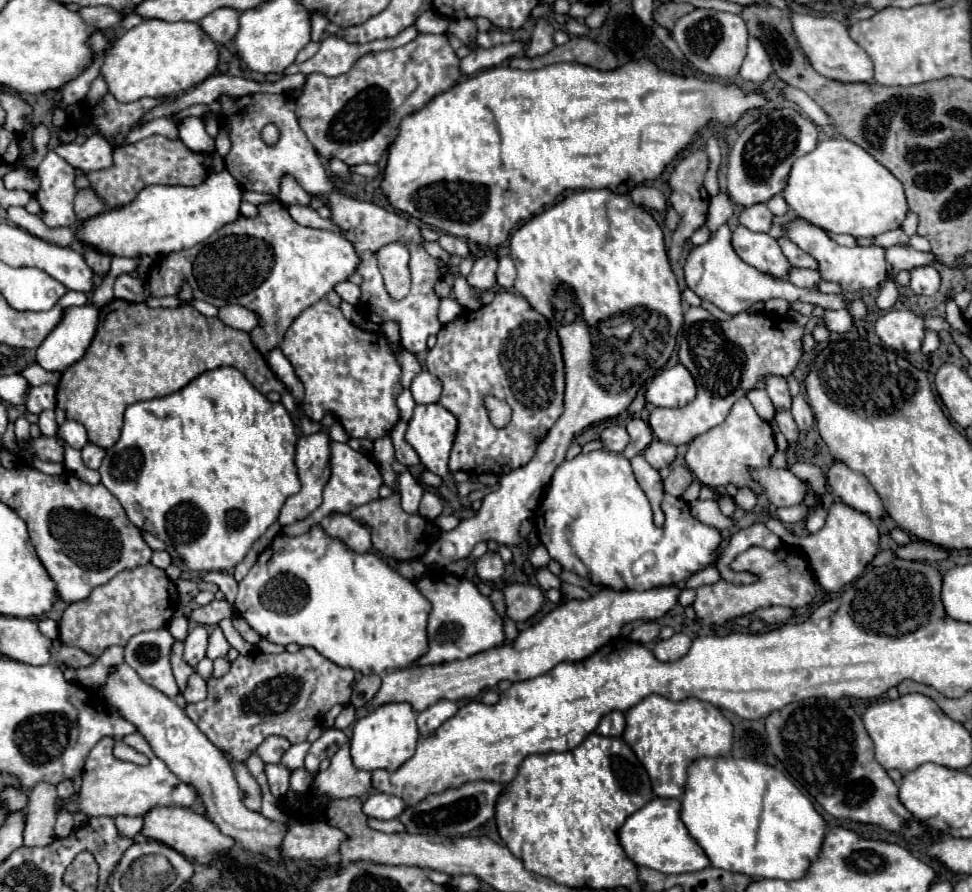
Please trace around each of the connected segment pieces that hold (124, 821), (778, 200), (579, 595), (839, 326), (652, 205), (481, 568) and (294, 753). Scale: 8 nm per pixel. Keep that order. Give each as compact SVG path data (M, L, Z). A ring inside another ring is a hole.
M120 815L120 817L114 819L114 823L116 823L116 829L122 837L136 837L142 829L142 817L124 817L124 815Z
M774 195L772 199L766 201L766 207L774 213L774 215L786 215L788 213L788 205L780 195Z
M562 583L560 593L562 593L566 599L588 599L588 597L590 597L590 593L588 593L586 589L574 587L574 585L570 585L570 583Z
M840 309L840 311L826 311L824 315L824 325L830 329L830 331L836 331L836 333L844 333L852 327L852 317L848 313L848 309Z
M636 185L630 191L630 197L634 201L634 205L646 207L646 209L656 209L656 211L664 211L668 207L666 197L656 189L656 187L648 187L648 185Z
M486 551L486 555L480 557L474 565L476 565L476 575L482 581L490 581L490 583L498 583L506 569L502 557L496 551Z
M308 741L292 745L292 747L284 753L284 757L282 757L280 765L282 765L282 767L286 767L290 773L292 773L292 771L296 771L296 769L302 769L302 767L304 767L304 757L306 757L308 749L310 749L310 743L308 743Z

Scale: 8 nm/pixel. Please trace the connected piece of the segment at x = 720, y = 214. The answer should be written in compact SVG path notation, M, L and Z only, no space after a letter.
M718 193L709 201L706 225L710 227L712 233L716 233L716 229L732 217L732 213L734 213L734 205L728 193Z

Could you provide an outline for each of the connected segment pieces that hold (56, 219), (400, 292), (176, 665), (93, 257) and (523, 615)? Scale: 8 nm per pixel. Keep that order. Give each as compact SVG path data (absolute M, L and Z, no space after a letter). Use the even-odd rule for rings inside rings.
M48 151L42 163L36 169L40 179L40 189L36 191L36 199L40 203L40 217L50 227L76 227L76 213L72 213L72 201L78 193L76 187L76 169L56 155Z
M390 243L378 251L378 267L392 299L404 299L410 289L408 249L400 243Z
M176 641L176 643L174 643L174 649L172 649L172 669L174 669L174 677L176 677L176 683L178 683L180 691L186 689L188 677L194 673L194 667L190 667L190 665L182 659L182 651L184 651L184 643Z
M84 247L84 259L88 261L88 267L90 267L98 277L102 277L102 275L108 273L108 269L110 269L110 259L112 259L112 257L108 257L108 255L98 255L98 251Z
M506 583L504 585L504 601L506 601L506 613L512 621L526 621L536 611L540 611L544 603L544 593L540 587L534 585L522 585L522 583Z

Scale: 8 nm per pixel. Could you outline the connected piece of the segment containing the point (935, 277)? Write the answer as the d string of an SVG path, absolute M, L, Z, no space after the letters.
M932 265L910 271L910 289L920 295L934 295L940 287L940 275Z

